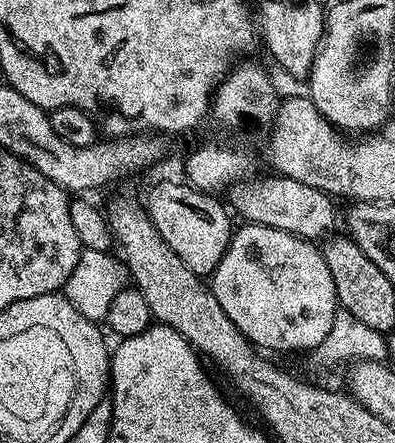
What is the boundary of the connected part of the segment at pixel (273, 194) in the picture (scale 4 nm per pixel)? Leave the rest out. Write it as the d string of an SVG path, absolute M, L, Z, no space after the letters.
M269 175L270 177L254 177L243 179L231 186L229 186L228 194L230 193L229 204L234 204L233 212L240 216L246 217L247 222L255 225L263 225L264 227L276 227L280 231L288 231L297 237L304 237L307 239L322 239L327 235L335 232L334 224L339 224L340 209L336 206L335 198L331 197L329 193L320 191L316 187L308 187L308 183L296 183L296 179L288 179L281 175Z

